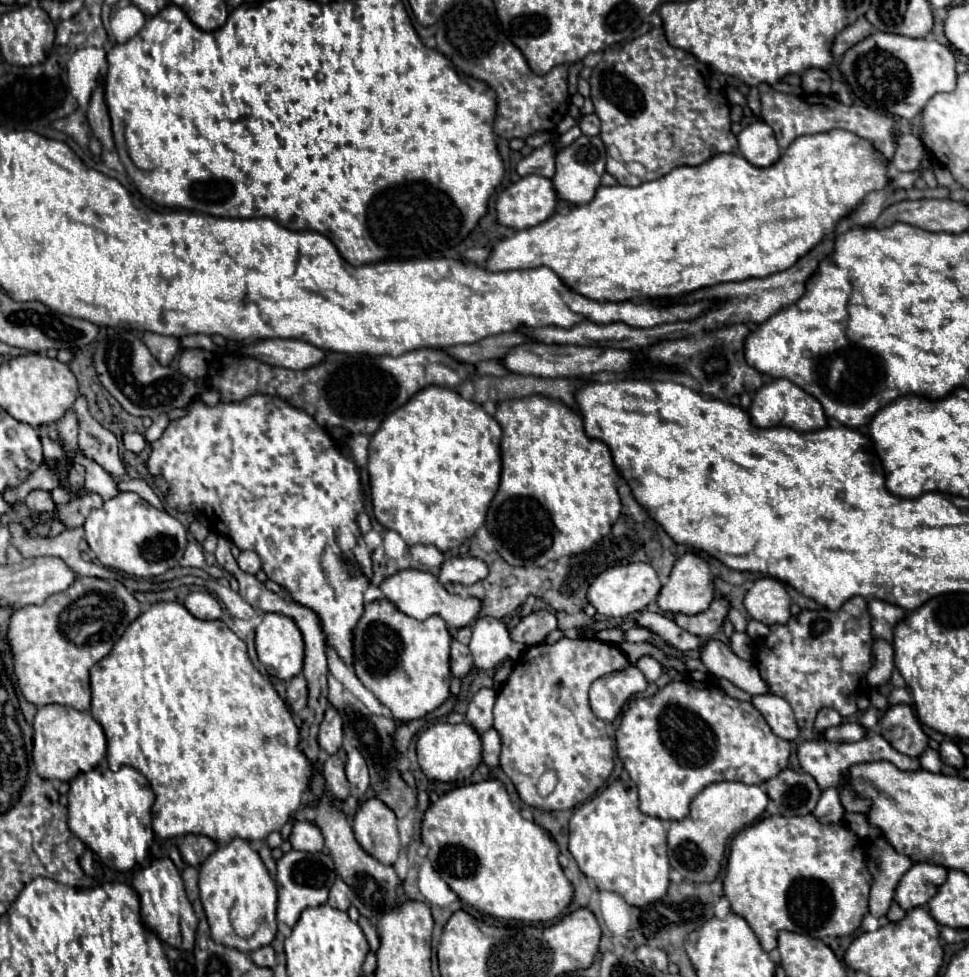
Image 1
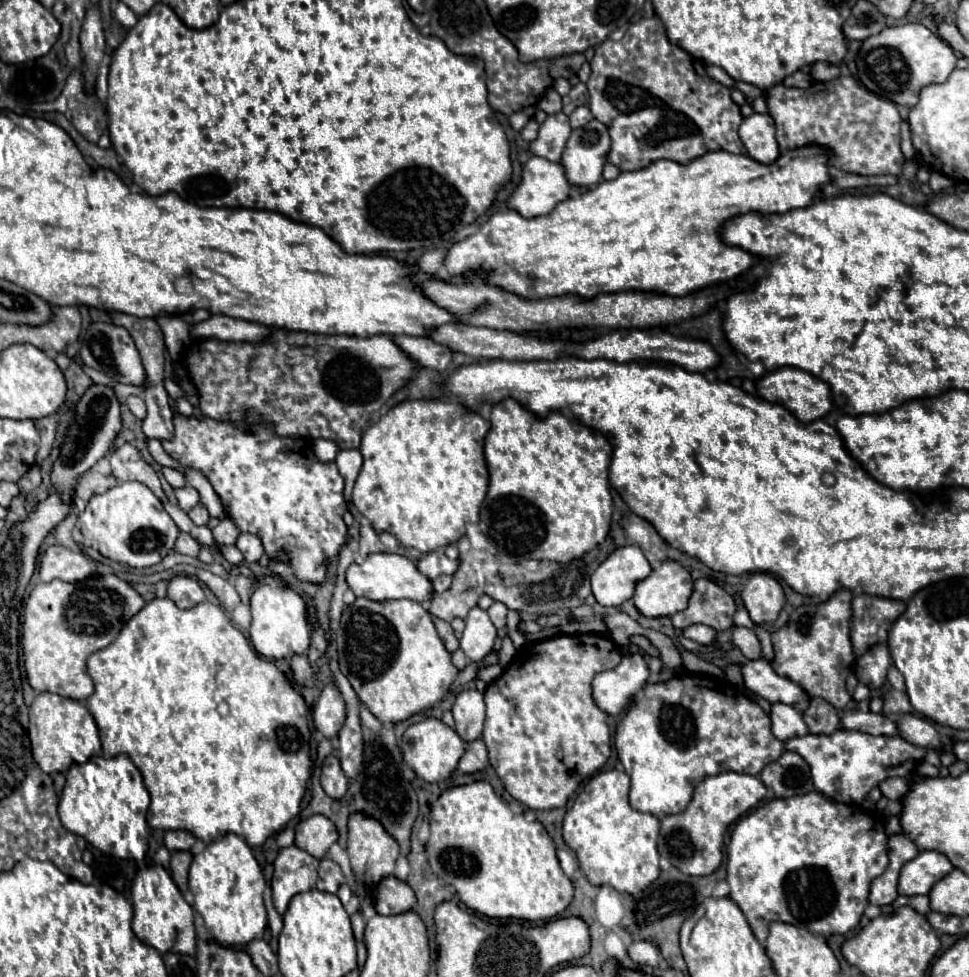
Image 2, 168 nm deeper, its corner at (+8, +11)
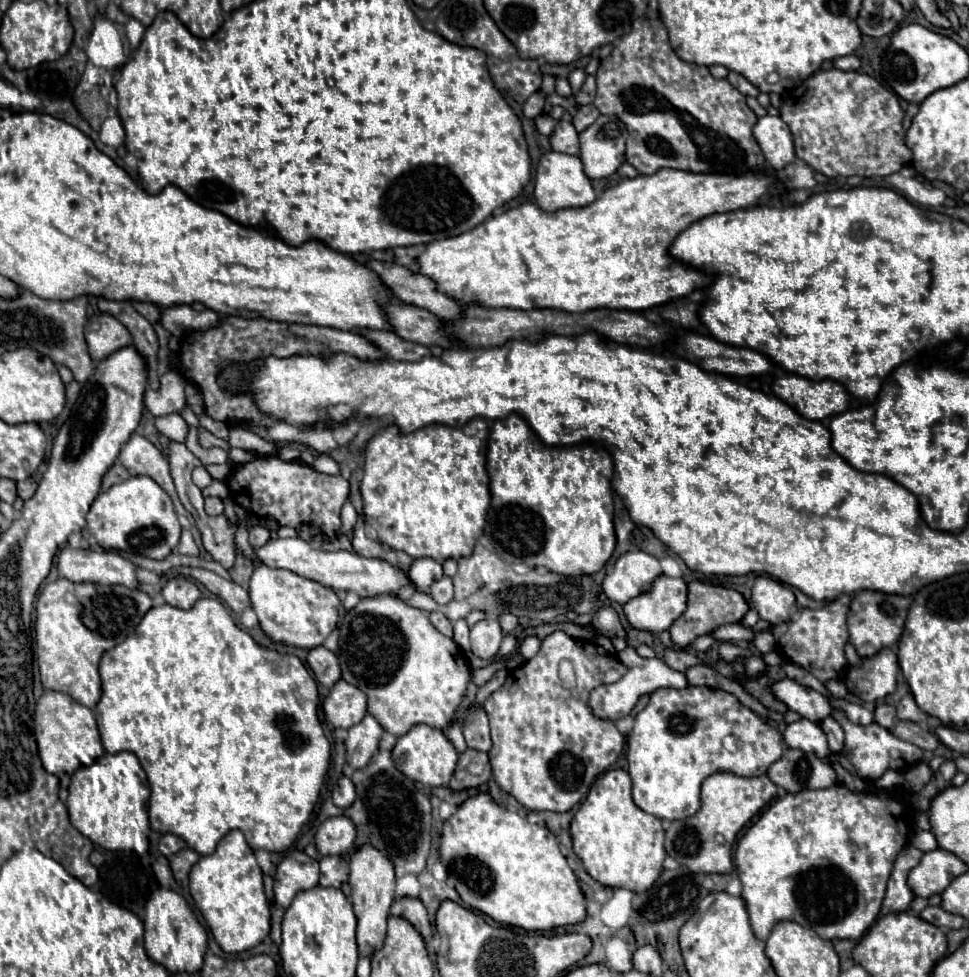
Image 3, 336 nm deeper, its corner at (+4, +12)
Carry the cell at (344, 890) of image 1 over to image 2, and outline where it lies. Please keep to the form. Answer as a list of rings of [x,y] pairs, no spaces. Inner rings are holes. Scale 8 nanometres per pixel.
[[[322,859],[318,869],[318,885],[316,885],[318,891],[336,893],[342,883],[344,883],[344,875],[340,871],[340,865],[334,863],[332,859]]]

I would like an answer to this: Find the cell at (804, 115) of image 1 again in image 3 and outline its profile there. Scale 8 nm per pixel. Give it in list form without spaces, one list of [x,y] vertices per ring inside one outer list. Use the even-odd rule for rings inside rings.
[[[818,70],[800,88],[784,94],[784,104],[780,106],[780,118],[790,126],[796,144],[796,156],[810,164],[814,170],[828,178],[834,176],[890,176],[910,164],[912,152],[904,144],[904,110],[900,108],[900,98],[892,90],[884,88],[876,78],[860,72],[844,70]]]

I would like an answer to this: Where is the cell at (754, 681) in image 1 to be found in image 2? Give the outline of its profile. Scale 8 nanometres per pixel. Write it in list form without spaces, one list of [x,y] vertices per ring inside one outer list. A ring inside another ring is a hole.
[[[764,657],[742,663],[742,677],[744,677],[746,689],[754,691],[756,695],[764,697],[770,703],[798,705],[802,711],[808,707],[808,701],[810,701],[808,695],[790,679],[774,673],[774,669]]]

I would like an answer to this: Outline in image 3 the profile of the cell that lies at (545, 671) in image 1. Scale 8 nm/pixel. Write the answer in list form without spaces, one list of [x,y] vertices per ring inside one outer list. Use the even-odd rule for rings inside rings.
[[[564,632],[546,636],[540,652],[512,670],[504,686],[484,704],[492,736],[488,758],[496,784],[530,810],[570,812],[588,794],[596,776],[622,754],[624,736],[614,722],[598,720],[586,702],[596,686],[602,682],[612,684],[624,674],[626,666],[616,656],[598,654],[588,640],[574,640]],[[560,660],[572,662],[576,676],[574,688],[562,686],[558,676]]]

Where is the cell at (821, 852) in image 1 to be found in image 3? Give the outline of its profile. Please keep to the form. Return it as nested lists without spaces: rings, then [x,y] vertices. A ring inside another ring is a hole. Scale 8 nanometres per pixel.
[[[834,784],[824,790],[800,790],[778,798],[742,834],[736,846],[742,898],[756,938],[768,940],[776,922],[792,920],[812,928],[824,940],[860,940],[880,914],[886,882],[894,860],[908,844],[910,830],[912,820],[906,814],[906,804],[892,796],[882,800],[876,792],[852,792],[846,786]]]

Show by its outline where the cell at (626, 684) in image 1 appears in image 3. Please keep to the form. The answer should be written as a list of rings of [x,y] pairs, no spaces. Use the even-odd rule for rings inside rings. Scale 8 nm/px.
[[[630,646],[626,650],[622,650],[622,652],[616,652],[616,656],[628,668],[628,672],[618,682],[600,685],[590,692],[588,706],[590,706],[590,710],[592,710],[592,714],[596,718],[616,722],[616,720],[628,716],[630,710],[634,708],[634,704],[638,702],[638,698],[644,696],[644,694],[652,694],[658,688],[688,688],[686,676],[682,672],[678,672],[678,670],[672,670],[662,658],[640,658],[636,654],[636,650],[630,648]]]

